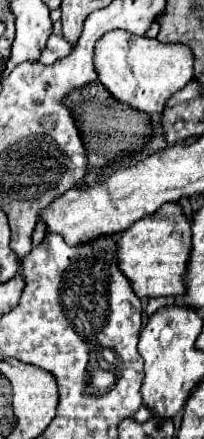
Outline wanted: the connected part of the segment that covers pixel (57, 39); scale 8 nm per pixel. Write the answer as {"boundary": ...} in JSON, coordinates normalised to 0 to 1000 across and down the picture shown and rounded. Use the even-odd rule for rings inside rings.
{"boundary":[[[260,77],[260,82],[230,91],[230,105],[221,105],[221,114],[201,118],[191,141],[201,141],[201,146],[260,146],[270,137],[299,137],[309,128],[338,128],[338,123],[348,123],[348,109],[358,109],[358,105],[348,105],[319,87]]]}

